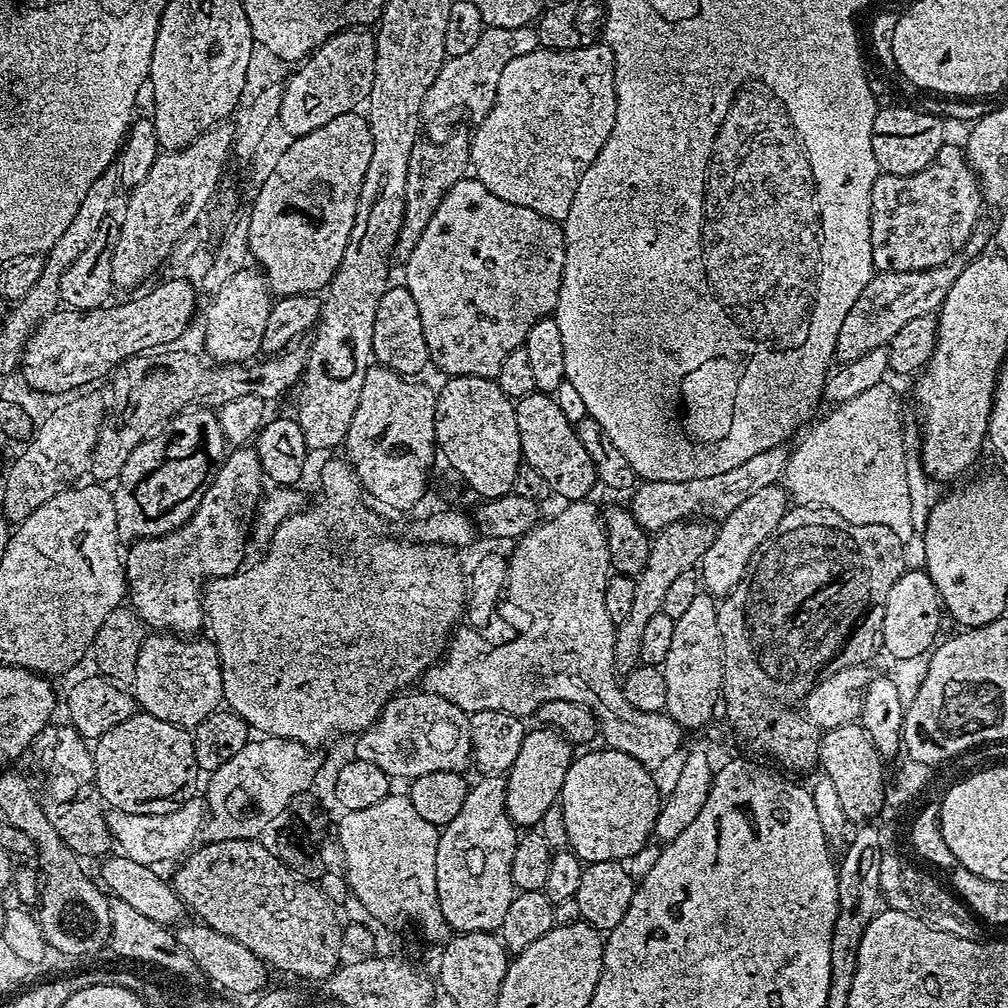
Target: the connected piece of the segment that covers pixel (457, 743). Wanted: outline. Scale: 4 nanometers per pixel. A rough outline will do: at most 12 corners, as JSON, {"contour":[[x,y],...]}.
{"contour":[[438,694],[394,696],[355,759],[404,782],[467,773],[469,713]]}

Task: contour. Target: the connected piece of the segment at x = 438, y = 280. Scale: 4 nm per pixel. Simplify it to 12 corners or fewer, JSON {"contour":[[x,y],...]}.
{"contour":[[475,178],[403,265],[445,377],[556,311],[564,229]]}

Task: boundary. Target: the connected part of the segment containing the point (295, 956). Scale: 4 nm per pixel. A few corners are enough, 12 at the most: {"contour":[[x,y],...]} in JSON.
{"contour":[[259,839],[213,840],[172,888],[265,965],[327,981],[337,905]]}

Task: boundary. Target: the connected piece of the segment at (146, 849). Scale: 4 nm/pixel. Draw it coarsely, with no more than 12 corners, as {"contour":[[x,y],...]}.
{"contour":[[193,798],[170,814],[112,810],[115,843],[134,862],[183,857],[206,824]]}

